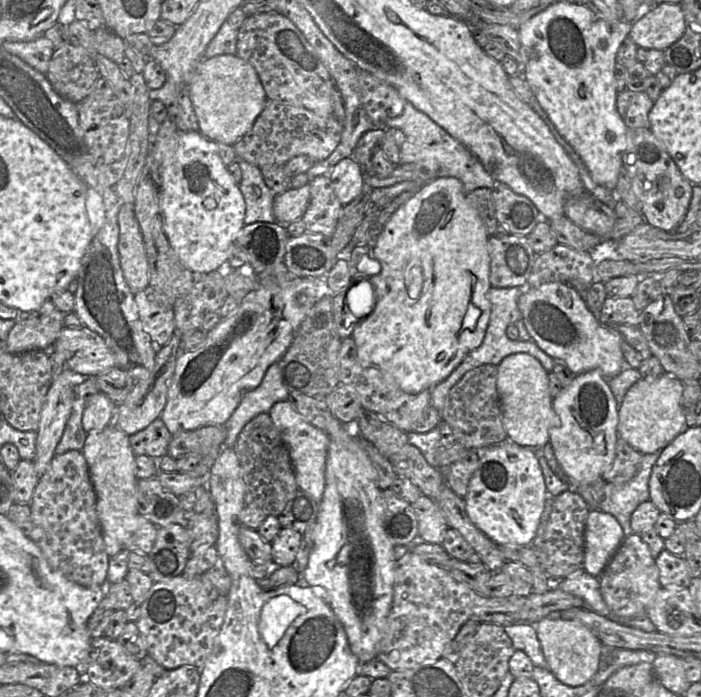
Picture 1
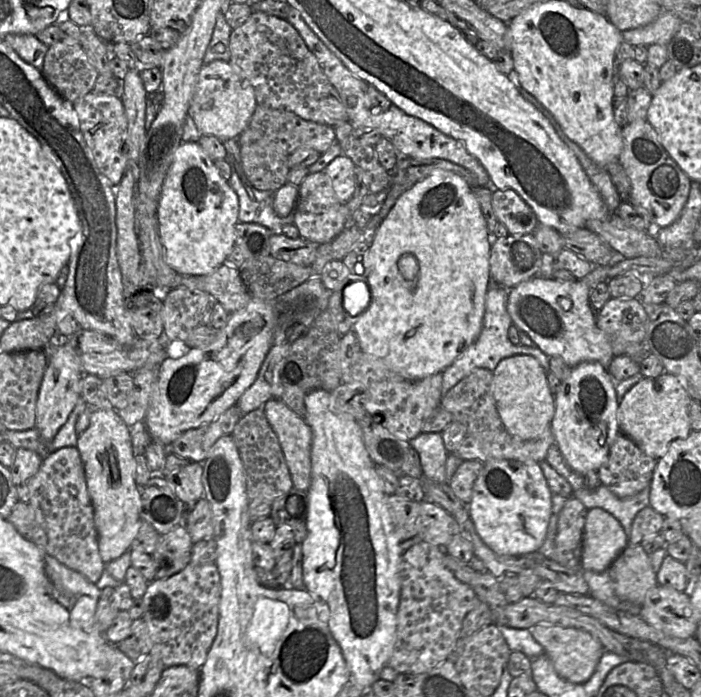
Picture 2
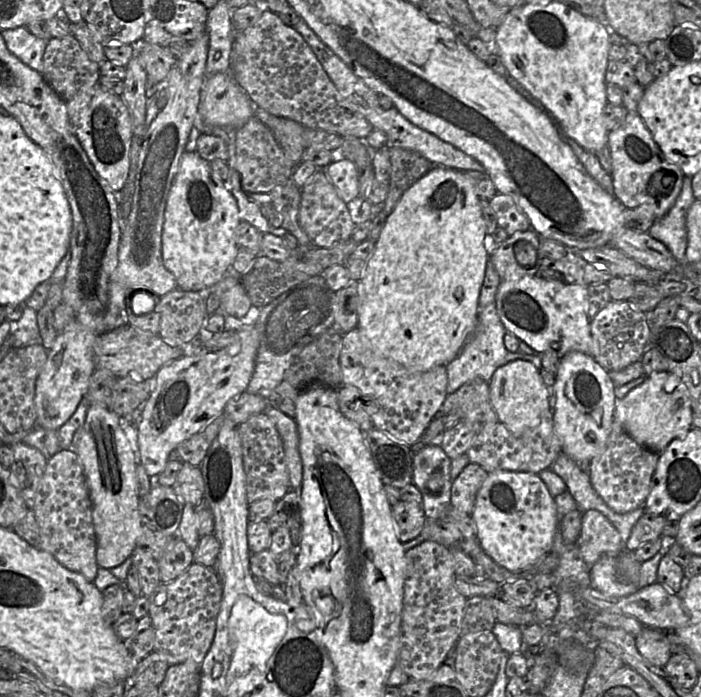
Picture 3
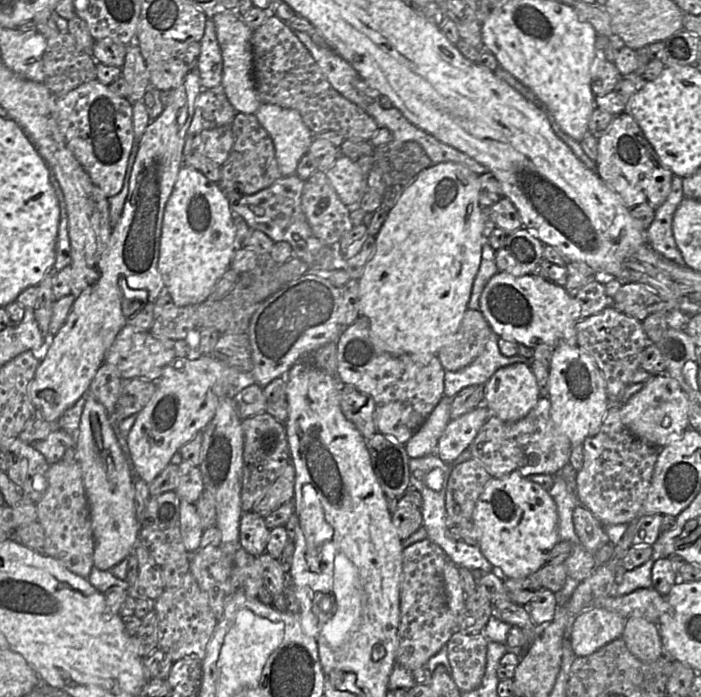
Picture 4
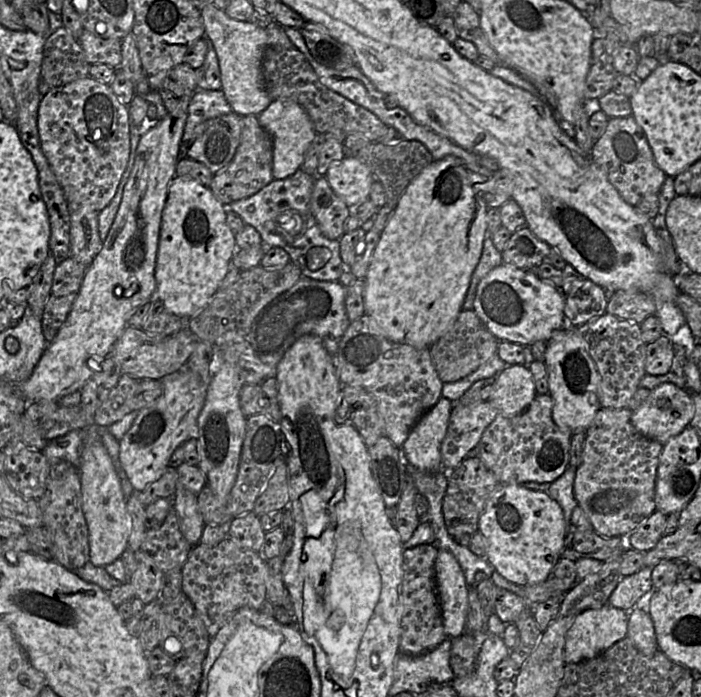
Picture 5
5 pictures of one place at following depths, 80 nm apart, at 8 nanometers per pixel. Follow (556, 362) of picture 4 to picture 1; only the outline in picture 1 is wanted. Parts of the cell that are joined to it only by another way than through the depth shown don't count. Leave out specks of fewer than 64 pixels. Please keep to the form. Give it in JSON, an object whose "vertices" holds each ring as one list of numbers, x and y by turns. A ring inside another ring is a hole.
{"vertices":[[599,370,576,375,571,384,553,398,553,427,550,442,554,454,568,476,570,491,577,492,580,485,589,485,608,471,615,459,618,440,618,404,605,378]]}

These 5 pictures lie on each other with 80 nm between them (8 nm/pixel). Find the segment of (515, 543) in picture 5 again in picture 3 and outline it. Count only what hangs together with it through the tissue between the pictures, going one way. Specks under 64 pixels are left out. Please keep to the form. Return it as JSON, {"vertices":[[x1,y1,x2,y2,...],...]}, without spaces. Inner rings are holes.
{"vertices":[[506,470,489,473,477,493,472,518,482,549,511,572,522,572,533,566,553,548,557,507,538,474]]}

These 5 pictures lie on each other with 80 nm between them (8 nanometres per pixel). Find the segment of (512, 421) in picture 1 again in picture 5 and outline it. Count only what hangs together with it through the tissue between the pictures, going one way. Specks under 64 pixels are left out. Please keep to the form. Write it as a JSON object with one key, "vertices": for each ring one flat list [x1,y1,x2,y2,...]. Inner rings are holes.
{"vertices":[[513,365,502,370,487,402,500,414,515,416,524,411,537,395,529,365]]}

